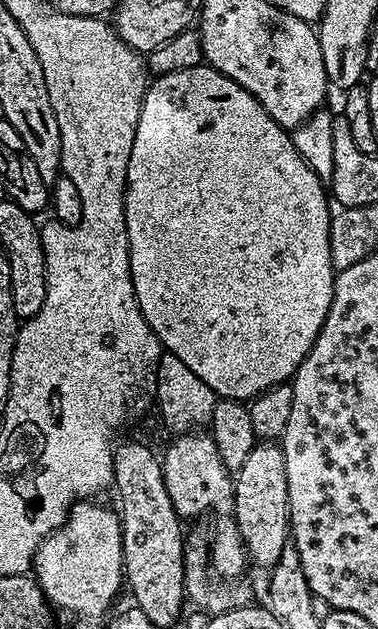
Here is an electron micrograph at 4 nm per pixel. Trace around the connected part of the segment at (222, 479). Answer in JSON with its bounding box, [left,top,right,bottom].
[161,433,249,580]

